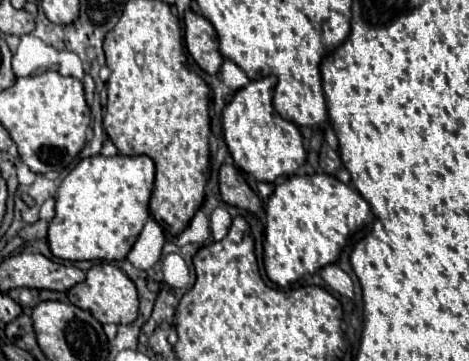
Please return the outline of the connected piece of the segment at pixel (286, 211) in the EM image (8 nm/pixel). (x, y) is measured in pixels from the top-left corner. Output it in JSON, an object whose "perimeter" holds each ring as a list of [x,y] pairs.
{"perimeter":[[[327,173],[291,175],[277,183],[265,205],[263,265],[267,277],[275,285],[287,287],[305,273],[315,273],[321,267],[335,263],[351,233],[373,221],[373,213],[369,211],[369,203],[357,189]]]}

